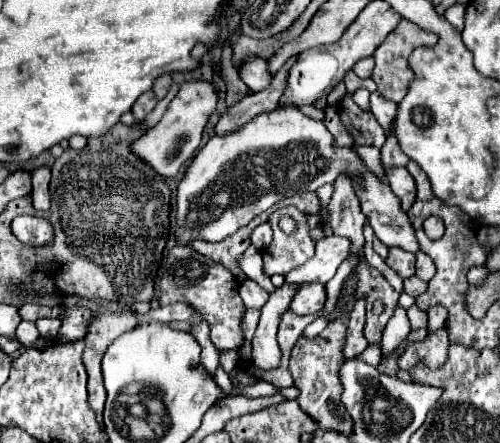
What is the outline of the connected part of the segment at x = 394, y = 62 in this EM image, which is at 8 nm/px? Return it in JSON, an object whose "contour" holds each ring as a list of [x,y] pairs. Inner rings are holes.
{"contour":[[[402,20],[402,22],[396,26],[396,30],[388,34],[386,42],[382,42],[382,44],[378,46],[378,50],[374,52],[376,68],[374,68],[372,78],[374,78],[374,82],[378,84],[378,92],[380,92],[386,100],[400,102],[400,100],[406,96],[410,82],[414,80],[414,72],[412,72],[412,68],[410,68],[410,64],[408,64],[408,58],[410,58],[412,50],[418,48],[418,46],[430,46],[430,44],[436,44],[436,42],[438,42],[436,34],[426,32],[426,30],[422,30],[420,26],[414,26],[410,20]]]}

